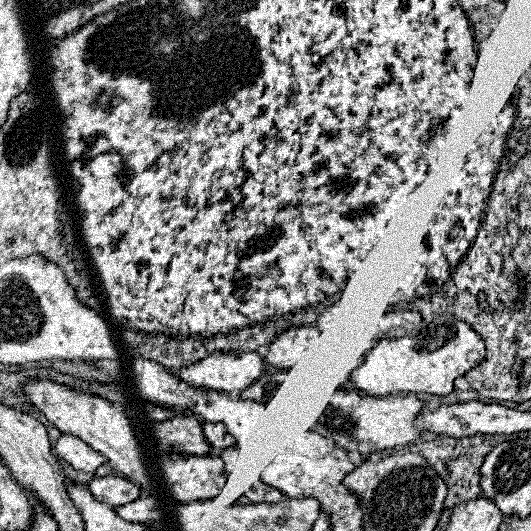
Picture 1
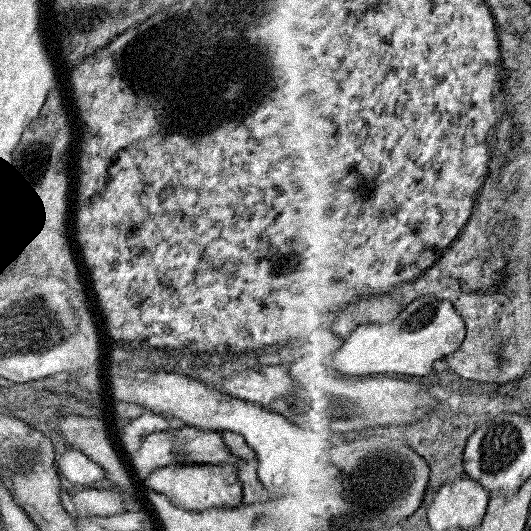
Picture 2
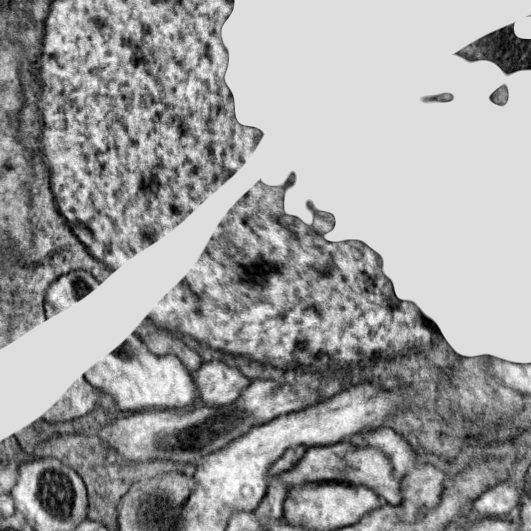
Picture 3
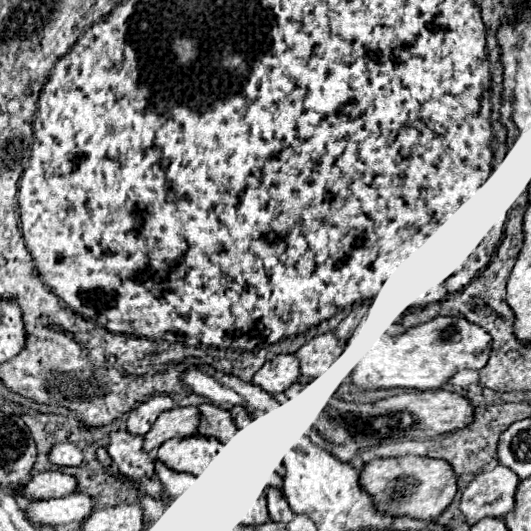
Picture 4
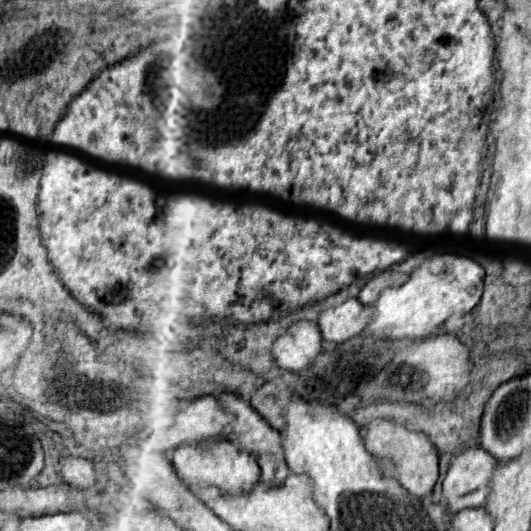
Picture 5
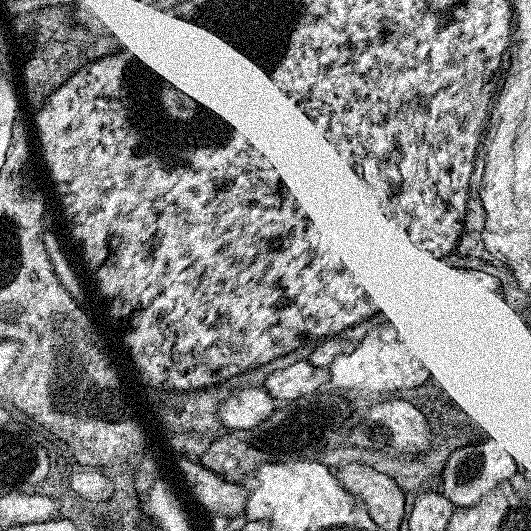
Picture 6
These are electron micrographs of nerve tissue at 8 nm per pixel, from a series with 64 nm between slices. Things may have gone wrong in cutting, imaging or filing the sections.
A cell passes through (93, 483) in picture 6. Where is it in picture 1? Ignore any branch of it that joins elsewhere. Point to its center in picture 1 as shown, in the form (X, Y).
(73, 450)

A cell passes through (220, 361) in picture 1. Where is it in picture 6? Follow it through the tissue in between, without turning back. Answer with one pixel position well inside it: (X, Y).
(249, 407)

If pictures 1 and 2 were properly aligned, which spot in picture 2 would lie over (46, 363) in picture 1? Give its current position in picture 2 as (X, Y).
(67, 375)

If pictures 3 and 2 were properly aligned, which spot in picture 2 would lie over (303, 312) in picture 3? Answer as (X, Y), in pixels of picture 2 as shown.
(241, 303)

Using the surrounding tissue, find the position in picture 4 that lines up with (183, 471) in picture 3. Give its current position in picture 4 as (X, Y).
(364, 459)

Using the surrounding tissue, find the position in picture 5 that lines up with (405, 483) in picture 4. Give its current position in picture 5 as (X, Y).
(396, 451)

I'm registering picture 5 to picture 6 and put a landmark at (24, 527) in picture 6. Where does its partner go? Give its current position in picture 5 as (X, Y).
(21, 521)

